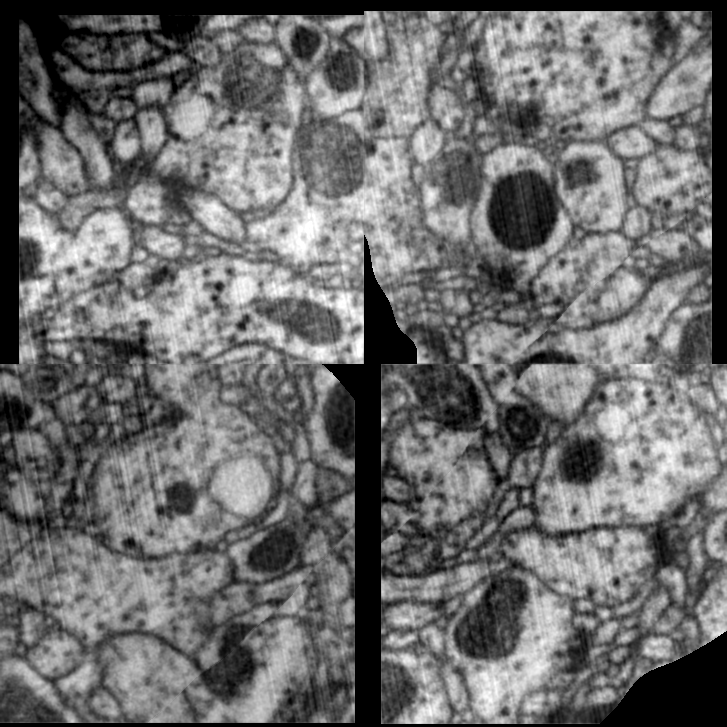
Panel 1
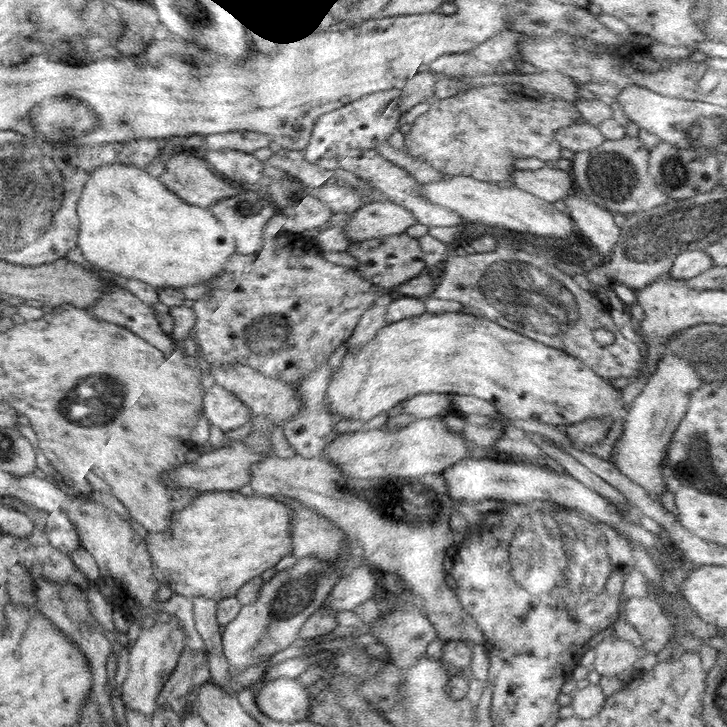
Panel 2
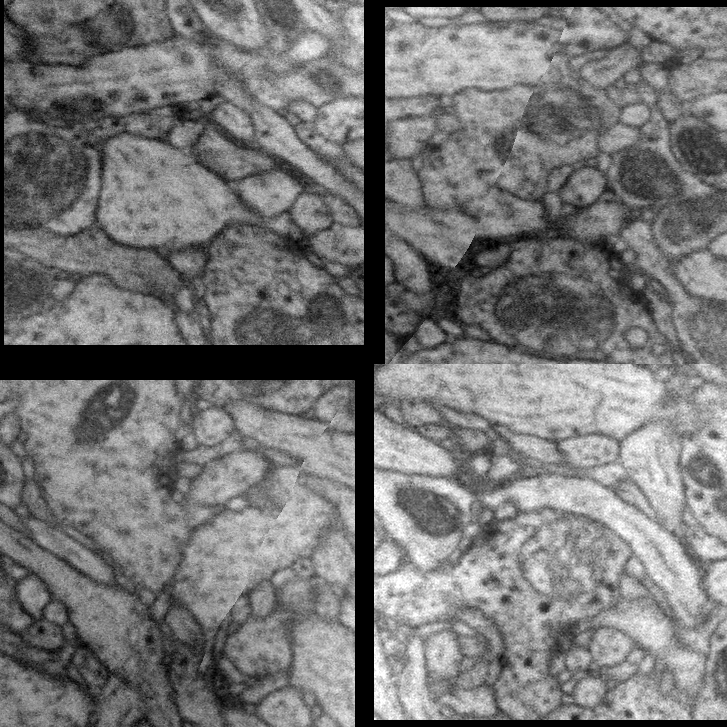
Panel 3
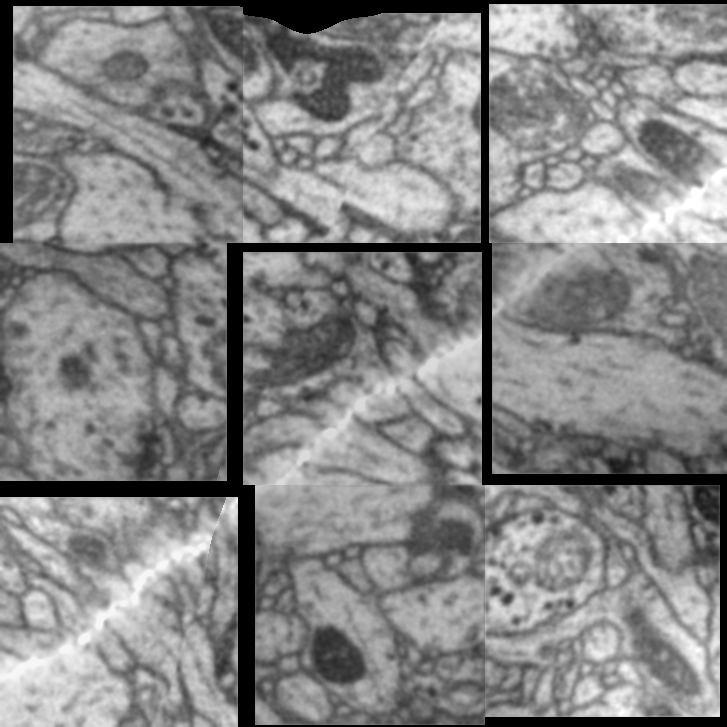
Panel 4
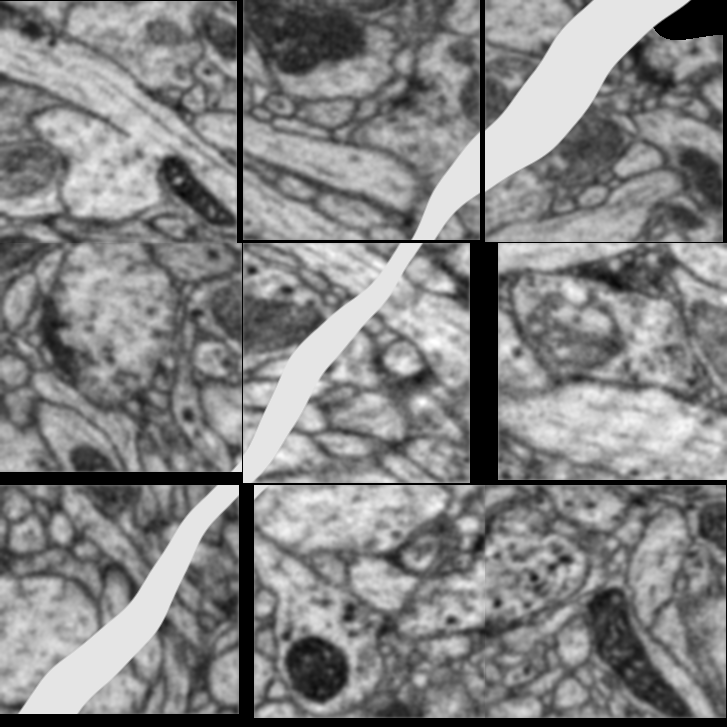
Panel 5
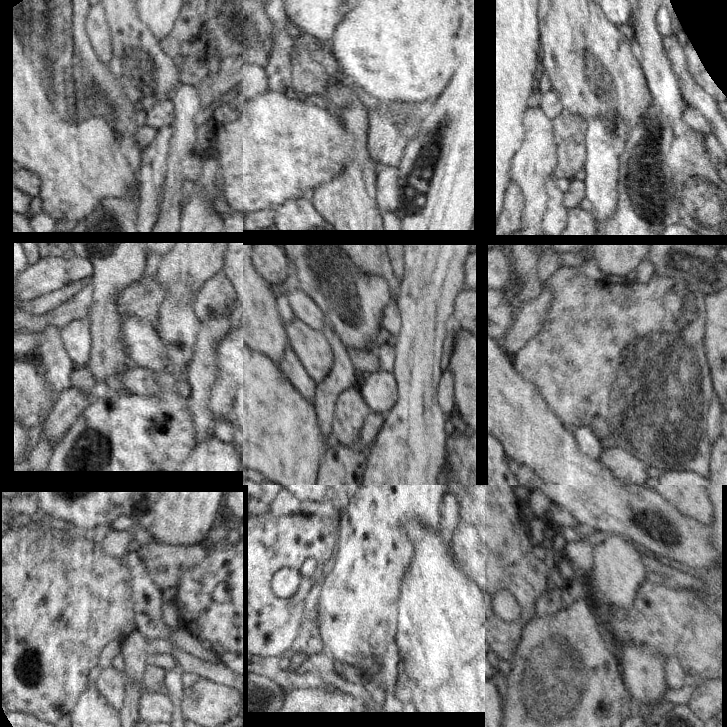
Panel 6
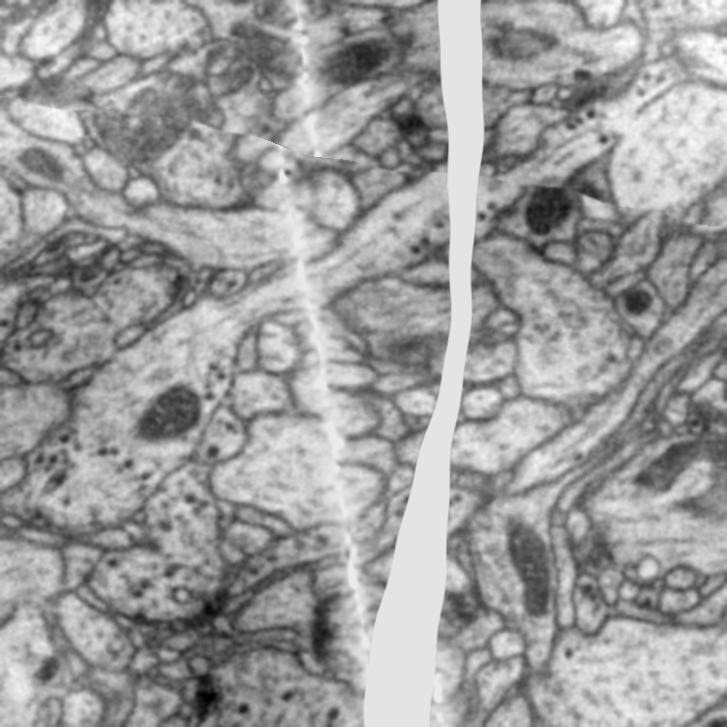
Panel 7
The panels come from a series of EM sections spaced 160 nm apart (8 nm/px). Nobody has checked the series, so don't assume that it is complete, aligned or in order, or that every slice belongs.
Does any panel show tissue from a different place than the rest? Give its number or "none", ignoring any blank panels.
1

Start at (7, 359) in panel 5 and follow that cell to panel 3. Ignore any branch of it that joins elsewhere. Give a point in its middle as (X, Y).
(0, 471)

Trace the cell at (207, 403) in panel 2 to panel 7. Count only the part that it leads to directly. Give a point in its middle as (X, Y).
(479, 404)

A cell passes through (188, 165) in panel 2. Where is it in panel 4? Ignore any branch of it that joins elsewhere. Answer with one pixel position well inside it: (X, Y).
(265, 209)

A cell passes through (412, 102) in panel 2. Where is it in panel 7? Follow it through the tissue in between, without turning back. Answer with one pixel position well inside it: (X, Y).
(382, 133)

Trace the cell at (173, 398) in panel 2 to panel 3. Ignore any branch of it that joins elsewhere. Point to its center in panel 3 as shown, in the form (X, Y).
(112, 489)

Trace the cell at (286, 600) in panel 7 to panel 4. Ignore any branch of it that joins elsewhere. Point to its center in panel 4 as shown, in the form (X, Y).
(387, 566)

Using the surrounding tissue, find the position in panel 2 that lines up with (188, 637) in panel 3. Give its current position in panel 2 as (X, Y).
(202, 602)

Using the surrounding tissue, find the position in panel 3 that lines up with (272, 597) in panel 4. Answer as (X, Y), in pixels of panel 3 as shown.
(246, 622)

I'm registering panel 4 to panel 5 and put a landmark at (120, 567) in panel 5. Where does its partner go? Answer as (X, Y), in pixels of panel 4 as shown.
(147, 620)

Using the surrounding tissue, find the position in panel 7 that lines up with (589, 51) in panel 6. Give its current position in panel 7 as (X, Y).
(572, 38)

